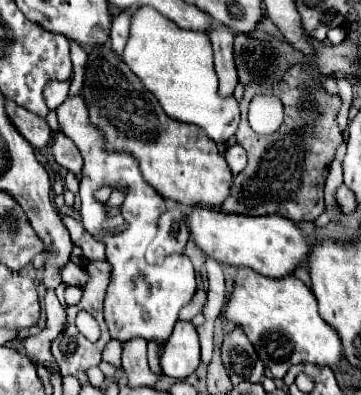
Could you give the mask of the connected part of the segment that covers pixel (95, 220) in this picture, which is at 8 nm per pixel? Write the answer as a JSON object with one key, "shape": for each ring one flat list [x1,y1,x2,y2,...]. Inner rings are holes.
{"shape":[[80,95,68,97,56,111,64,135,76,143,84,159,80,179,82,225,90,235,94,235,106,245,106,259,112,265,112,281,104,301,104,319,108,323,110,335,118,341,144,337,146,341,158,339,160,343,166,343,174,323,178,321,180,309,188,305,192,295,196,293,196,275,190,259,184,254,170,255,157,267,148,265,144,259,146,247,158,231,158,219,166,211,164,197,158,195,142,179,138,163,130,153,106,153,104,137,98,129,88,123,88,111],[106,185,112,191,120,191,124,197,120,205,120,215,126,221,126,229,120,233,114,233,104,227,110,217,110,207,108,203,102,203,94,197,94,193]]}

